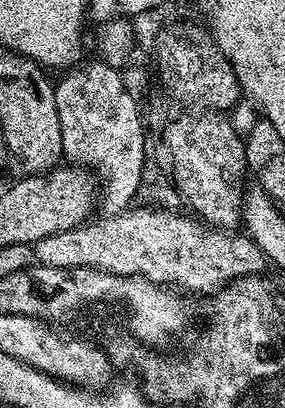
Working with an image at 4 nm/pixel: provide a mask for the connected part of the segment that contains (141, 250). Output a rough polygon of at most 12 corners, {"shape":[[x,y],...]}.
{"shape":[[169,214],[101,216],[35,244],[205,296],[266,273],[248,233]]}

